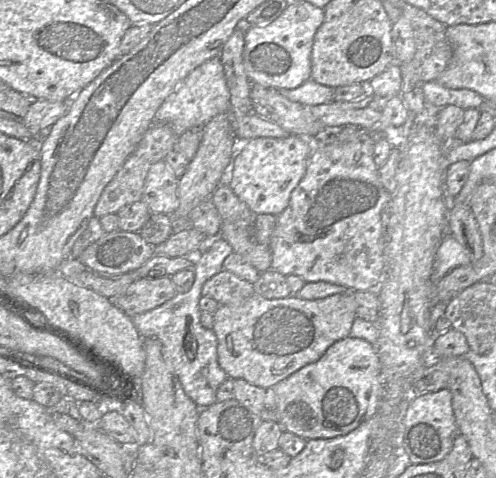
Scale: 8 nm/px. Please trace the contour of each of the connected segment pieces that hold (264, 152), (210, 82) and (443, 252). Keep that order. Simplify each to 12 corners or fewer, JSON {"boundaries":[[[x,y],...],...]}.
{"boundaries":[[[312,139],[237,141],[226,182],[255,216],[278,216]],[[220,57],[191,71],[164,100],[155,123],[179,137],[229,112]],[[449,232],[437,249],[432,282],[471,262]]]}

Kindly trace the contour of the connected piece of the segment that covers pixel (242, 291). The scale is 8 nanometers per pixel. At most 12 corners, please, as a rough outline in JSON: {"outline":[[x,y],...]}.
{"outline":[[221,270],[201,295],[238,306],[254,295],[253,284]]}

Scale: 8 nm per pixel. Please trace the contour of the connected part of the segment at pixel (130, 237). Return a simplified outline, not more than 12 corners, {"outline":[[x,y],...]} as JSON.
{"outline":[[117,230],[78,259],[115,276],[140,268],[154,246],[138,232]]}

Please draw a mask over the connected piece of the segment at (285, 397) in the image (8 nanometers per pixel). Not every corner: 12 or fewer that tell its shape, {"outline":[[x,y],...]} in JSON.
{"outline":[[348,336],[272,388],[278,423],[344,436],[383,394],[374,345]]}

